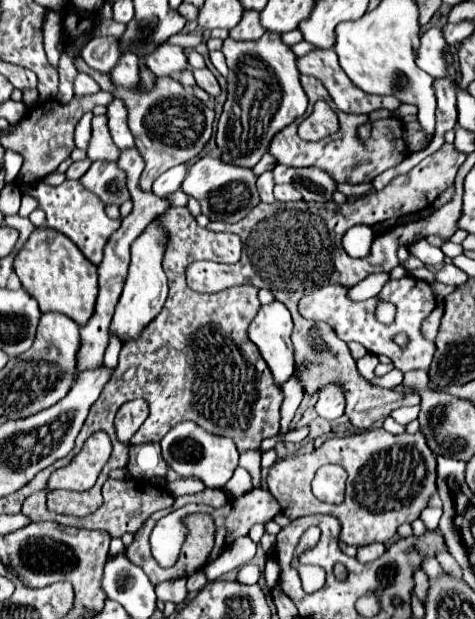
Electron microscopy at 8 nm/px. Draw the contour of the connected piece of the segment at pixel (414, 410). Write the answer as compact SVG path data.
M401 407L401 409L395 409L391 413L391 417L401 425L411 423L413 419L417 419L417 415L419 415L419 407Z

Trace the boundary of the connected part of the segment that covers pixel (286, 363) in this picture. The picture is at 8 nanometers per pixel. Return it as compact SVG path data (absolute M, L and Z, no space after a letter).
M279 301L263 305L247 329L249 339L259 347L277 385L283 385L293 373L291 331L291 313Z

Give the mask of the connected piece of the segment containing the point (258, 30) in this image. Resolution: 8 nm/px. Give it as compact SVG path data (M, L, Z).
M245 11L239 25L235 25L229 31L229 37L235 41L255 41L265 33L265 29L259 23L259 13L257 11Z

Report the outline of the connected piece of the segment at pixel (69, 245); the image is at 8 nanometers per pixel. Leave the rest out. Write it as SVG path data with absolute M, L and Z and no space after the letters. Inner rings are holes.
M49 227L35 229L15 257L15 273L27 293L37 299L41 313L65 313L77 325L85 325L93 315L97 299L97 267L87 261L77 245L63 233Z

